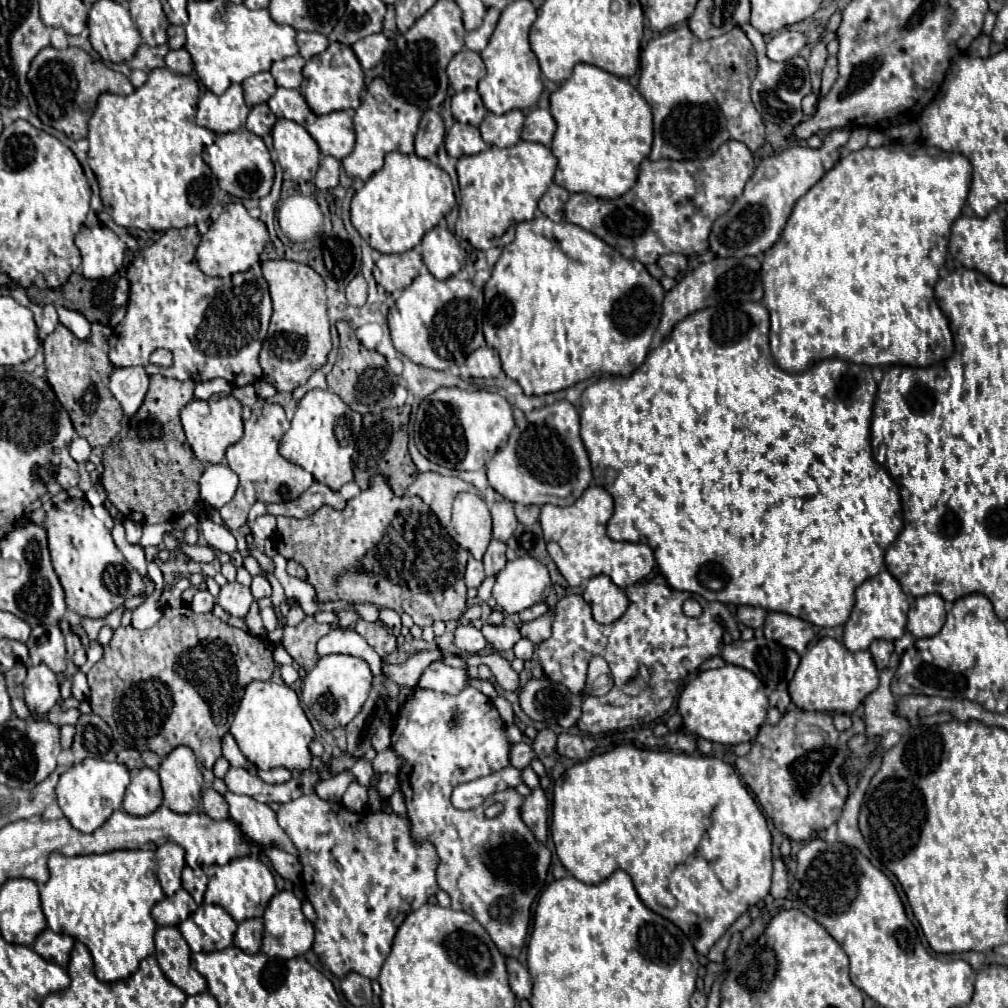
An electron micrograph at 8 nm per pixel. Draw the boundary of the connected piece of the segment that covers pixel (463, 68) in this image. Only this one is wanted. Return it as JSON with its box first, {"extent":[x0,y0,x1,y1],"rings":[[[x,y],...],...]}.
{"extent":[448,49,486,91],"rings":[[[462,49],[452,57],[448,63],[448,77],[454,91],[460,89],[476,89],[478,81],[486,75],[486,67],[482,63],[480,53],[474,53],[470,49]]]}

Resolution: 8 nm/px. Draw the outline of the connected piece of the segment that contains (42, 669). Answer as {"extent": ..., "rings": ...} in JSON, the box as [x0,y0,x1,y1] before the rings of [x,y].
{"extent":[22,663,60,715],"rings":[[[42,663],[28,667],[28,677],[24,679],[22,685],[24,685],[24,701],[30,713],[44,715],[60,699],[56,675]]]}

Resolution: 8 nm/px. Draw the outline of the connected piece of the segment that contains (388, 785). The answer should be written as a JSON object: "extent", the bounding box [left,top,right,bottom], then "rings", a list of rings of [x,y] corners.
{"extent":[378,775,398,799],"rings":[[[382,775],[380,785],[378,785],[378,791],[380,791],[380,795],[386,799],[386,797],[392,795],[392,791],[396,789],[396,785],[398,785],[398,779],[396,779],[394,775]]]}

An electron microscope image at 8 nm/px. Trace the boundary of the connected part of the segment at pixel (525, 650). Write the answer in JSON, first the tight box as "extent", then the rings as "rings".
{"extent":[514,639,534,661],"rings":[[[520,639],[520,641],[514,645],[514,653],[516,653],[516,657],[528,661],[528,659],[532,657],[532,653],[534,653],[534,643],[532,643],[530,639]]]}

